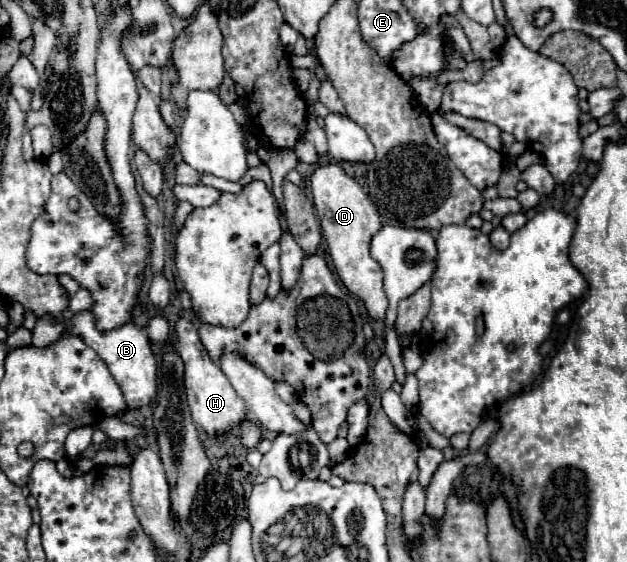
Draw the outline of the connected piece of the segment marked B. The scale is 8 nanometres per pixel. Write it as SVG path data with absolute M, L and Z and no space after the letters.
M89 311L77 313L67 323L67 327L71 329L71 333L81 335L83 341L89 347L93 347L97 355L107 363L129 409L141 409L153 401L153 397L157 395L157 361L155 361L155 353L151 349L147 331L143 327L137 327L135 323L127 323L111 331L97 331Z

